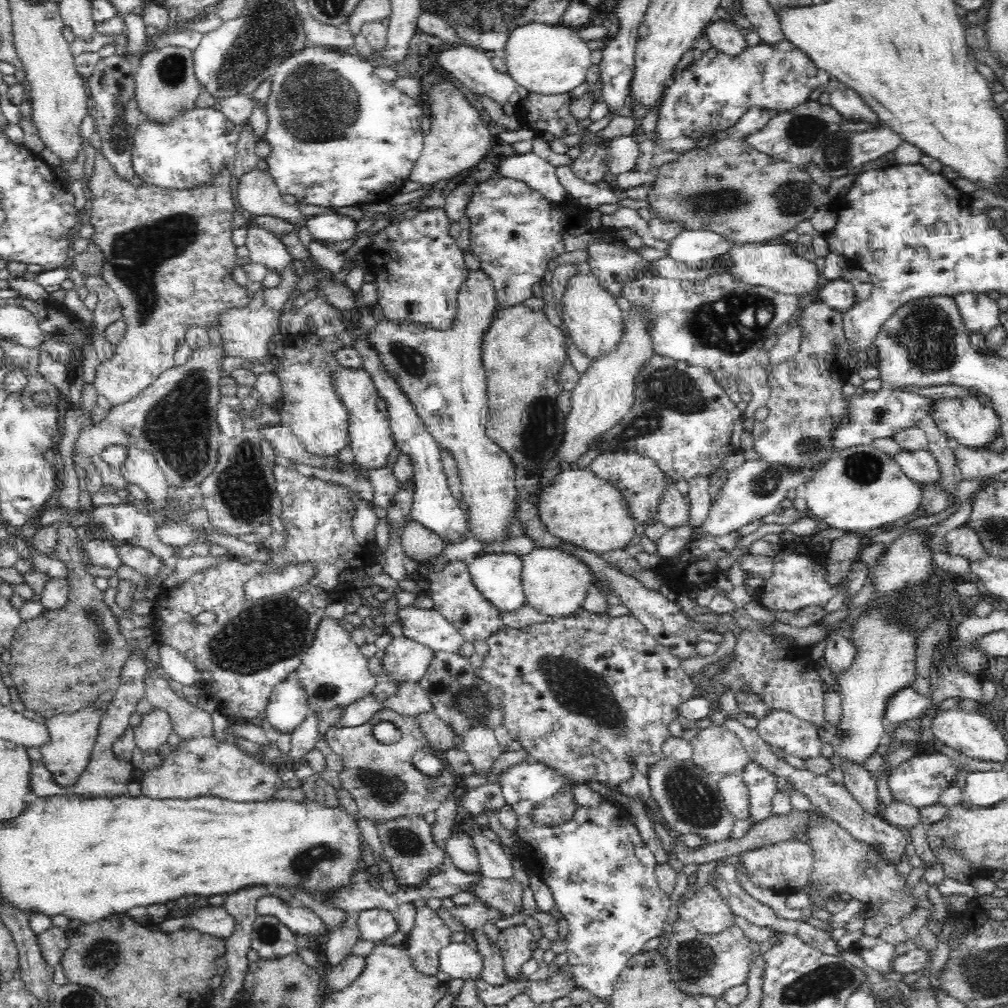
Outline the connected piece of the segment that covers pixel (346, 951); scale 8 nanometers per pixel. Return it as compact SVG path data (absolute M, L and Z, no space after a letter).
M349 912L346 922L332 931L325 942L326 962L332 968L338 968L338 965L352 956L352 947L361 936L356 927L357 914L358 912Z

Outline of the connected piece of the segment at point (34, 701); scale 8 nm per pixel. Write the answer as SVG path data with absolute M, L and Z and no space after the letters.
M57 524L57 560L70 568L67 585L68 602L57 611L42 611L29 621L22 622L11 641L11 661L8 665L14 687L25 708L33 710L37 717L45 718L60 712L70 713L82 708L94 696L113 698L120 682L120 670L130 656L127 640L120 633L117 617L104 603L104 594L93 586L93 577L85 572L82 564L82 550L74 526Z

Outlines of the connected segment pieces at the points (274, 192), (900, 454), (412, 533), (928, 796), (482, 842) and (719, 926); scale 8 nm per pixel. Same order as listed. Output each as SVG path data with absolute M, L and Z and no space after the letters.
M252 169L245 174L239 180L235 195L237 210L248 217L270 216L279 222L294 225L300 222L303 215L297 206L282 200L281 192L268 169Z
M898 450L890 454L890 459L912 480L931 480L940 475L936 458L927 450Z
M466 514L467 530L461 533L456 539L446 539L440 535L436 535L434 531L425 528L422 524L415 521L409 521L403 528L402 547L404 553L413 560L417 557L426 557L427 555L434 555L448 548L452 544L466 540L470 529L470 516Z
M935 752L933 755L917 754L912 760L905 762L894 770L894 774L888 779L888 787L894 800L914 806L917 809L930 804L938 804L942 791L950 782L957 780L956 765L945 755Z
M472 834L479 854L480 870L486 877L502 881L515 881L514 867L508 851L500 843L486 839L482 834Z
M706 885L678 906L680 920L686 921L694 930L715 935L733 924L732 911L722 901L712 885Z

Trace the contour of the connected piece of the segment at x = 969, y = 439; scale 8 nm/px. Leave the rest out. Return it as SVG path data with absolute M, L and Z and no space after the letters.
M977 395L938 399L937 407L932 412L932 415L942 432L945 432L961 448L988 449L996 445L996 439L1002 439L999 414L993 408L984 407L978 401Z

